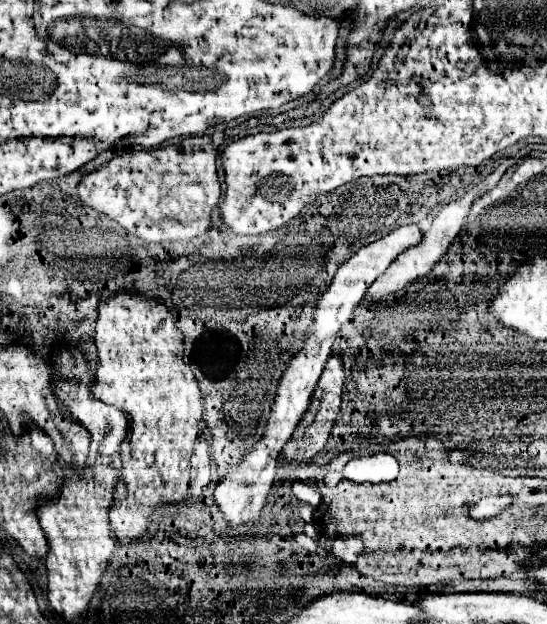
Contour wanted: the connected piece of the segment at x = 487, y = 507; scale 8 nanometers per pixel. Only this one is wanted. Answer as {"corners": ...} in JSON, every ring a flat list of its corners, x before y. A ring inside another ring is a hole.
{"corners":[[488,496,488,498,482,498,480,502,470,504,466,508,468,508,470,518,482,522,482,520,496,518,500,512,510,508,512,502,514,502,514,498,510,498,510,496]]}

